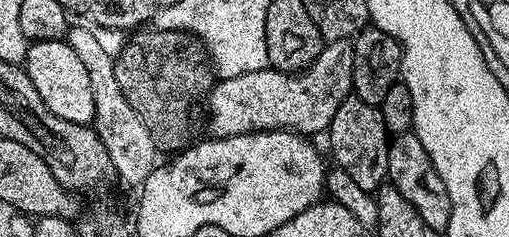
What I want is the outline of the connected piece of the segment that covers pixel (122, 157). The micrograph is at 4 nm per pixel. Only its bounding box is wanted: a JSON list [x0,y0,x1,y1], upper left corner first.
[66,25,158,184]

